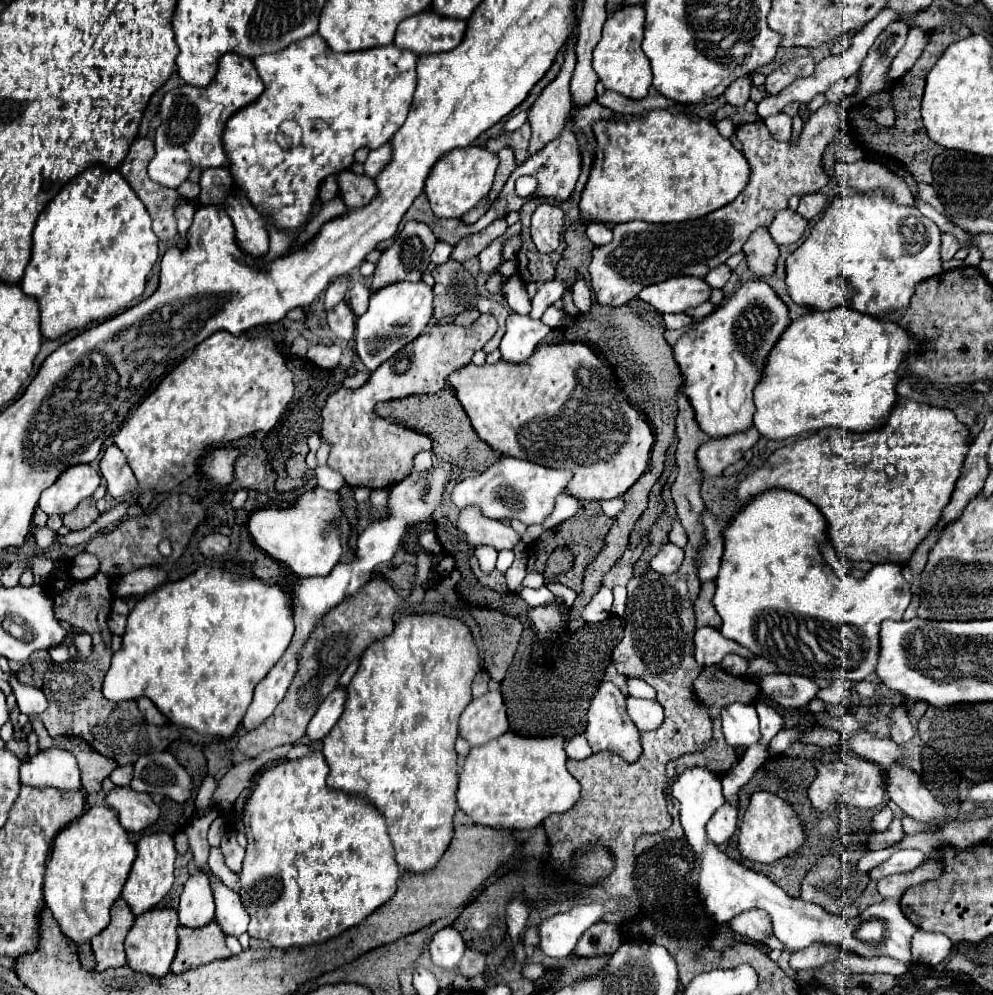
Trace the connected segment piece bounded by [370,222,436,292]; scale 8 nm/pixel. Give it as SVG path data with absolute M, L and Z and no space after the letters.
M408 222L404 226L404 230L398 234L398 240L382 252L380 262L376 264L376 272L372 276L372 284L370 290L382 290L384 286L392 284L392 282L402 282L402 280L420 280L422 274L426 272L428 264L430 264L430 254L434 250L436 244L436 236L432 234L432 230L422 224L422 222Z

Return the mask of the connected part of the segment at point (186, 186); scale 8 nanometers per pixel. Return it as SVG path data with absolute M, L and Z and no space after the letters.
M186 180L186 182L180 184L176 190L178 190L186 200L196 200L196 198L198 198L198 192L200 192L200 186L194 184L194 182L190 182L190 180Z

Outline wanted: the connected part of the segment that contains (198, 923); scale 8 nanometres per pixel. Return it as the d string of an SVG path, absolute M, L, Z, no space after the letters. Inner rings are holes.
M196 872L184 884L178 918L184 928L202 928L214 920L214 898L206 874Z

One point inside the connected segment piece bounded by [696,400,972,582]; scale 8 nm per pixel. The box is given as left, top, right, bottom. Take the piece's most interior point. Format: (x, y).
(872, 517)

